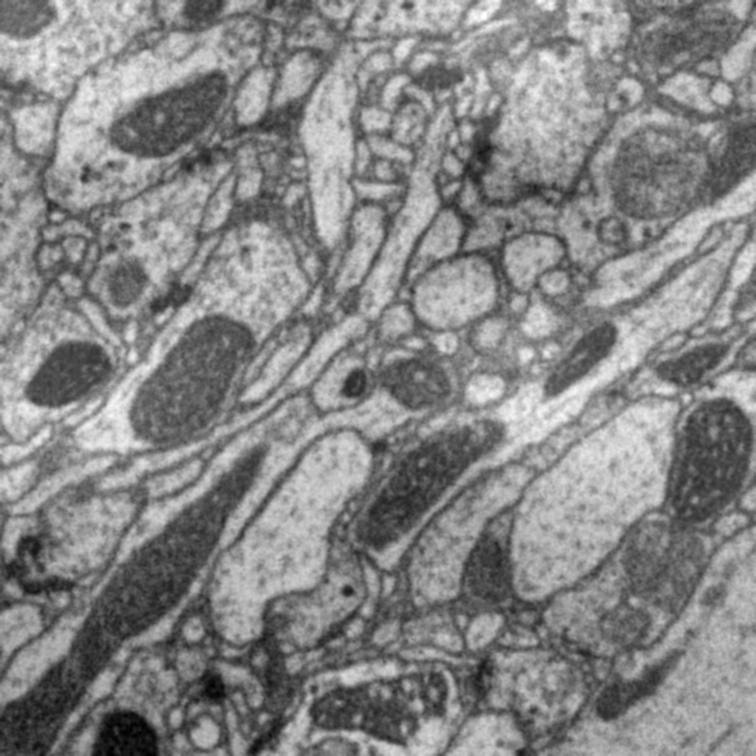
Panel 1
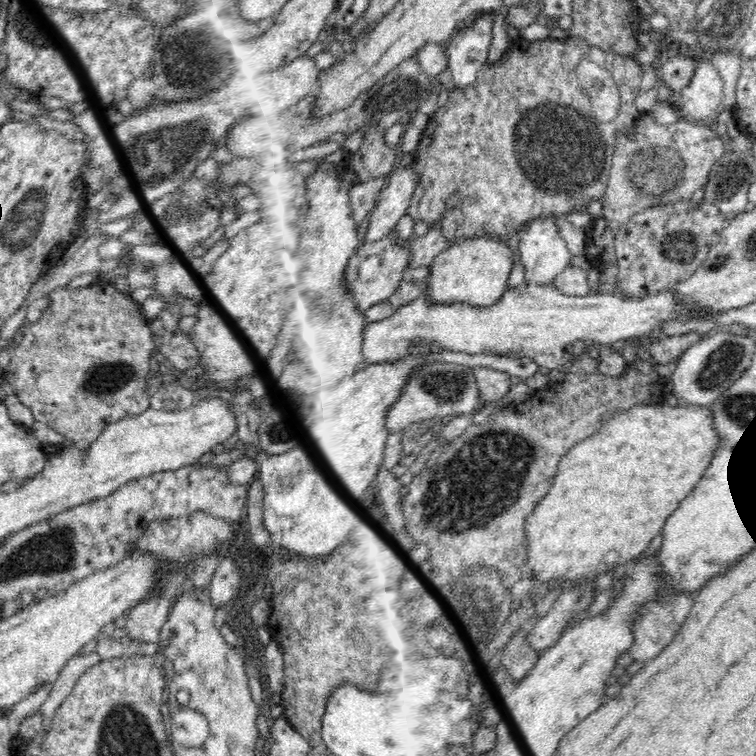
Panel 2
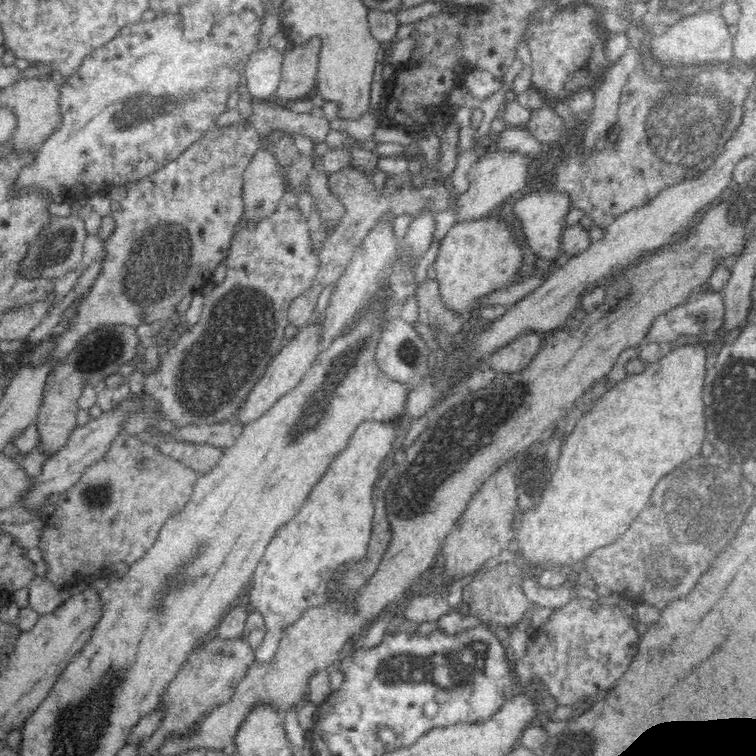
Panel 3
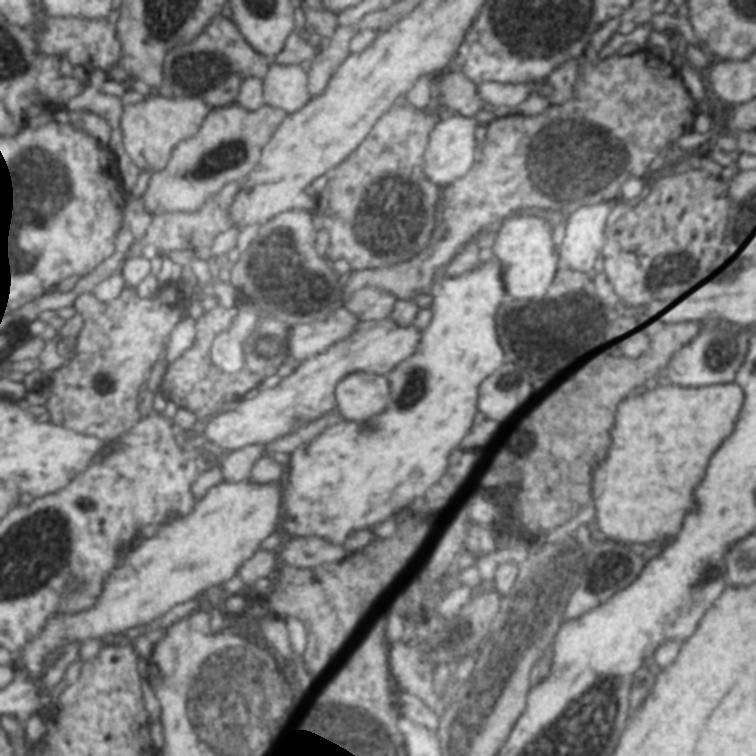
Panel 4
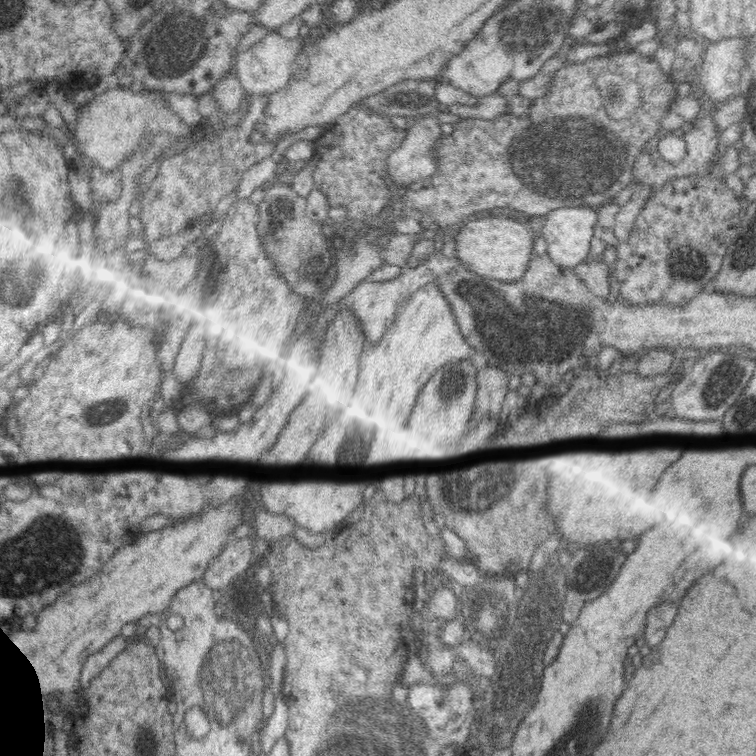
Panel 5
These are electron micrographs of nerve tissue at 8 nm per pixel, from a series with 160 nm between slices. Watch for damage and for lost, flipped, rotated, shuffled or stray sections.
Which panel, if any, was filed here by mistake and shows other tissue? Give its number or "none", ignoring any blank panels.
none

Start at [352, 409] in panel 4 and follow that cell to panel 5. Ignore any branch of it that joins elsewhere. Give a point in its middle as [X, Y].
[342, 348]

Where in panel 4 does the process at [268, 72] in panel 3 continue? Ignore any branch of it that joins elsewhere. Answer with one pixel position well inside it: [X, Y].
[286, 87]

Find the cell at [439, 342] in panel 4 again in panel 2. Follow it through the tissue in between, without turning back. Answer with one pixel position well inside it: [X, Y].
[314, 492]

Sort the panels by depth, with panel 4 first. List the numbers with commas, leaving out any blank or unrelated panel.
4, 5, 2, 1, 3

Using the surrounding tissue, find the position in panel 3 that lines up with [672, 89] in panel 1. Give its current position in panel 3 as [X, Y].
[691, 36]

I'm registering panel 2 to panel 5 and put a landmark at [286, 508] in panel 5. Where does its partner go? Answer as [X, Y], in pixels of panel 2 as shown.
[293, 521]

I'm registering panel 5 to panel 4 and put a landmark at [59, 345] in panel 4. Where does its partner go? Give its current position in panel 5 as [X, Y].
[44, 381]

